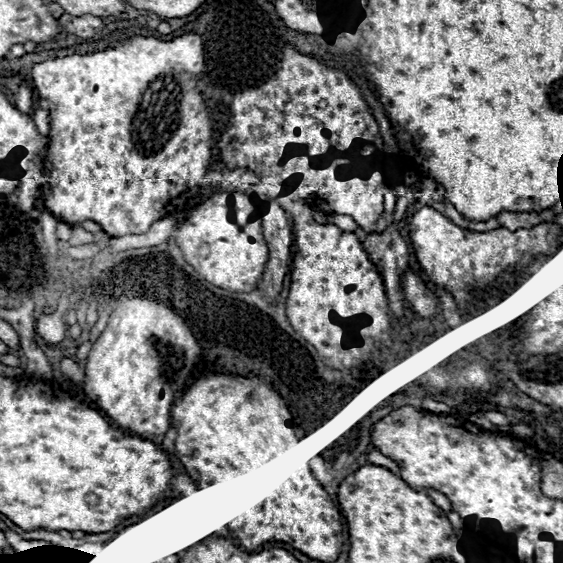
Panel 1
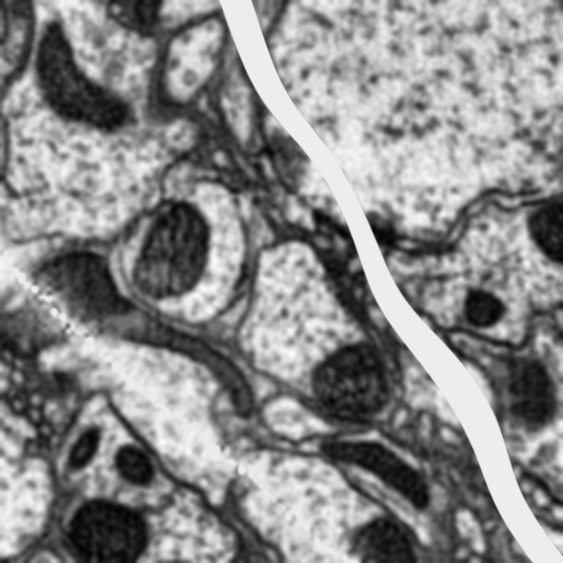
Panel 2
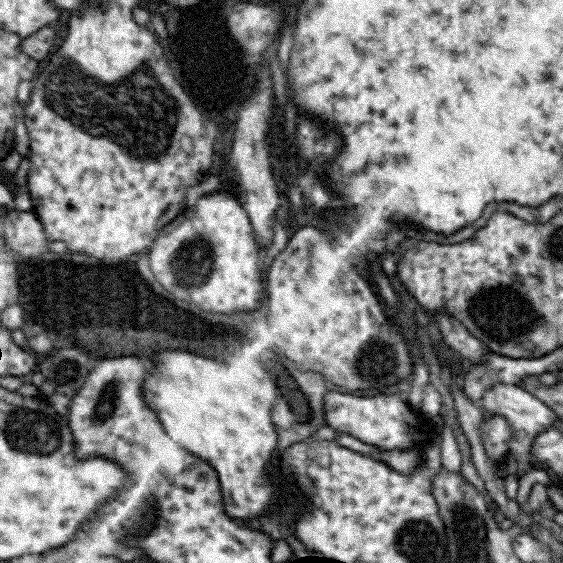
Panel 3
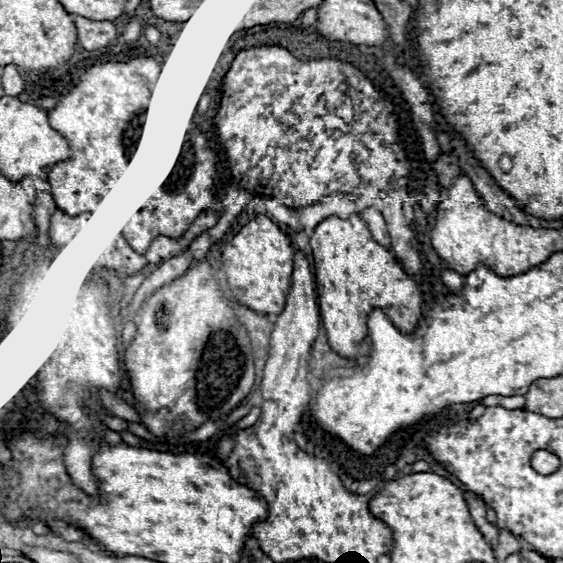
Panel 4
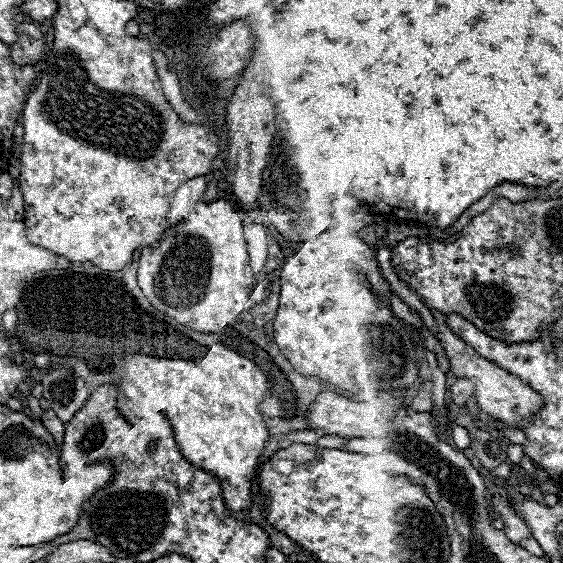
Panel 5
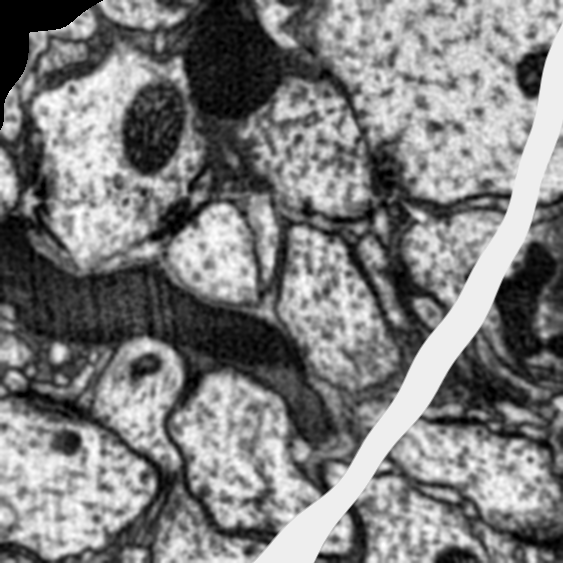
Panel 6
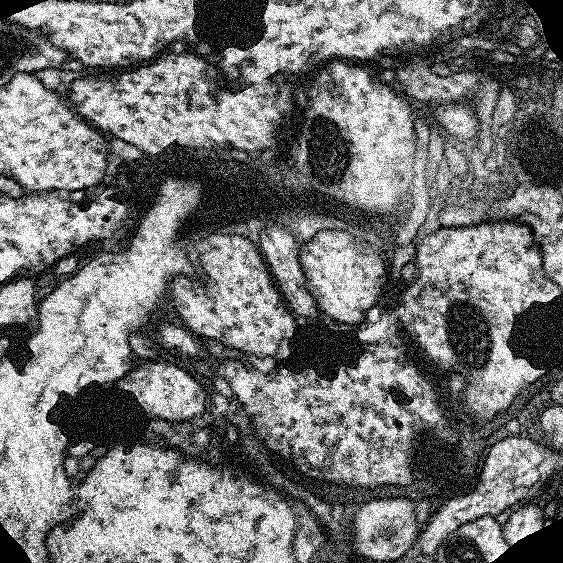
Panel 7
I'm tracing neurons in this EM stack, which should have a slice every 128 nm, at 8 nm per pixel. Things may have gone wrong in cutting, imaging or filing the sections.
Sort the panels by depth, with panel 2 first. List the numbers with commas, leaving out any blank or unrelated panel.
2, 5, 3, 6, 1, 7, 4

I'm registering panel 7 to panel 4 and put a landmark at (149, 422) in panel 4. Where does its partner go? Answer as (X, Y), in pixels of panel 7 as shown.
(361, 86)

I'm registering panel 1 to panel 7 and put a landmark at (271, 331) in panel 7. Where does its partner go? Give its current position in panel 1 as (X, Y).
(325, 236)

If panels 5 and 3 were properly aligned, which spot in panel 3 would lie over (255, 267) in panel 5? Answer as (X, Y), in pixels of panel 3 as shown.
(258, 254)

